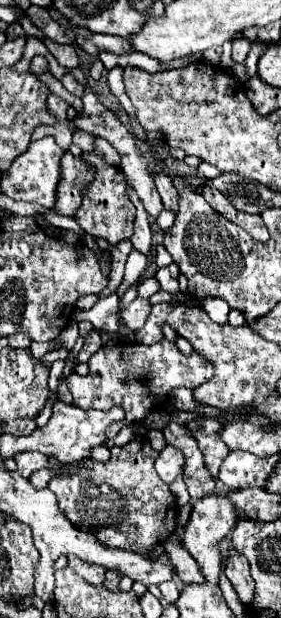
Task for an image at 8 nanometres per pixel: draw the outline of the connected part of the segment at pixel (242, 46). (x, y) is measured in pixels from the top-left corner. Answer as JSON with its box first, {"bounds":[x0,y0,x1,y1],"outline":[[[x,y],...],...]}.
{"bounds":[232,38,250,62],"outline":[[[236,38],[232,40],[232,60],[234,62],[244,62],[250,50],[250,42],[246,38]]]}

